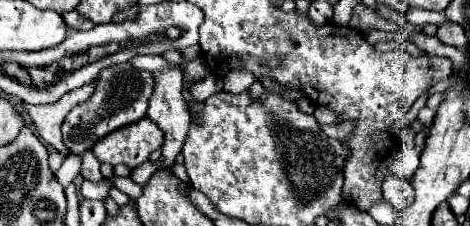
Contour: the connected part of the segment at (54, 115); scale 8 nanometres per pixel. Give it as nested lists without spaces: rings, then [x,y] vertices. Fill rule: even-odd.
[[[90,81],[88,85],[82,85],[80,89],[74,89],[70,93],[64,95],[64,99],[52,103],[52,105],[32,105],[32,107],[26,107],[24,109],[28,111],[28,115],[32,117],[34,121],[34,127],[38,131],[38,135],[50,143],[52,147],[56,147],[58,151],[64,151],[66,155],[72,155],[70,151],[66,151],[64,143],[62,143],[62,135],[60,135],[60,125],[64,121],[64,117],[68,115],[68,111],[72,107],[76,107],[80,101],[84,101],[86,97],[92,95],[94,91],[94,85],[96,81]]]

